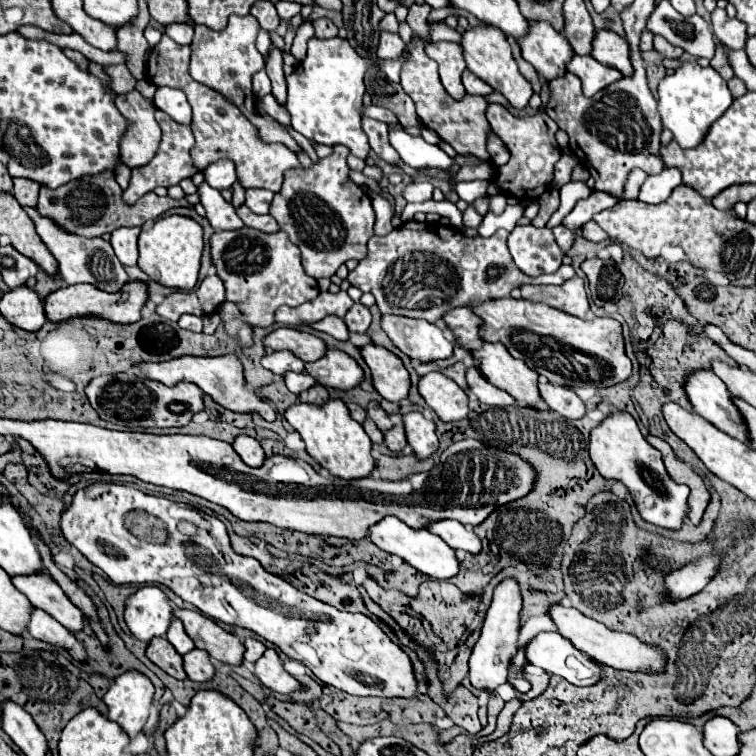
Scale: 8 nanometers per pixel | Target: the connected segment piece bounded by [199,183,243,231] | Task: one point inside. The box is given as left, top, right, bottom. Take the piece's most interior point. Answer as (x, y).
(221, 215)

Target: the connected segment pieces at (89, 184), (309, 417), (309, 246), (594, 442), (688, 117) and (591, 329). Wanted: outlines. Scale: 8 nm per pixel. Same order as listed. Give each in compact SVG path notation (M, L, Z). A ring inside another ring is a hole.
M105 171L93 177L71 181L67 185L61 185L59 189L41 187L37 211L43 217L51 217L51 221L55 221L57 225L63 225L67 233L75 233L81 237L101 237L103 233L111 233L119 227L141 227L145 221L157 219L173 207L189 207L189 209L193 207L187 199L175 201L171 197L159 197L155 193L147 193L145 199L139 199L137 203L127 205L121 195L123 191L117 185L115 177L111 175L111 171Z
M331 399L327 405L307 405L307 403L295 403L285 411L285 419L289 425L301 435L301 439L307 445L307 453L325 467L333 477L339 479L363 479L369 477L375 459L371 457L371 439L363 431L363 427L351 419L347 407L339 399Z
M333 147L333 155L319 159L309 169L291 169L285 175L281 191L271 203L269 215L275 217L281 231L301 249L303 267L313 279L331 277L349 259L367 257L367 241L373 235L375 211L371 199L349 179L349 149Z
M615 411L599 427L595 427L591 431L589 453L591 453L591 461L605 479L621 481L631 491L633 503L643 521L671 531L681 529L689 513L689 505L687 505L689 489L687 485L679 485L669 477L661 453L645 441L635 419L629 413Z
M695 61L681 63L681 67L673 75L667 75L659 83L659 113L663 125L671 129L673 137L683 149L697 147L711 123L715 123L731 103L733 97L727 89L727 81L723 81L713 67L701 67Z
M511 297L483 301L471 305L471 309L481 319L479 335L483 341L503 343L515 359L525 361L527 367L545 375L555 385L579 387L589 381L595 387L609 387L631 375L631 361L623 349L621 325L611 317L585 321L543 303Z

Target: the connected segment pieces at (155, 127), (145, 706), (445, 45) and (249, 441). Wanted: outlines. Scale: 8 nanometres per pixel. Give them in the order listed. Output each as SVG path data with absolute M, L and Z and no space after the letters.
M129 91L115 97L119 111L133 123L129 133L121 141L121 157L127 167L141 167L155 155L159 147L162 131L155 119L152 99L139 95L139 91Z
M127 671L113 681L103 701L107 705L107 719L119 723L119 727L133 739L147 723L153 701L153 685L145 675Z
M437 41L425 45L425 53L439 63L439 77L445 91L453 99L463 99L465 97L465 87L461 83L461 73L465 69L463 47L449 41Z
M239 435L239 437L235 437L235 441L233 441L233 449L235 449L235 453L239 453L239 457L241 457L249 467L259 467L259 465L263 465L265 453L263 453L263 447L259 445L257 439L253 439L253 437L249 437L249 435Z

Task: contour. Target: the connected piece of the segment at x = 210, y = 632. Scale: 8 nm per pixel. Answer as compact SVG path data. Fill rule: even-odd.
M175 609L173 615L181 619L187 635L195 641L197 649L207 651L213 659L229 665L241 665L245 647L237 635L221 629L213 619L187 609Z

